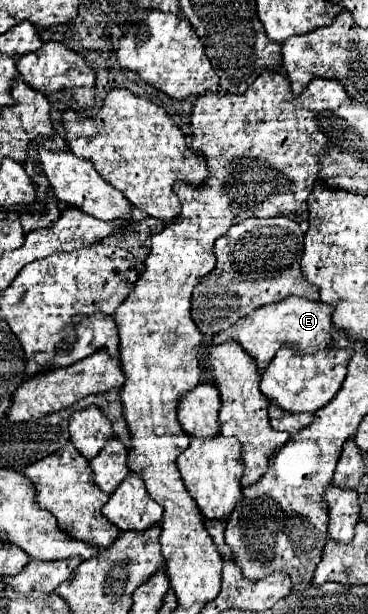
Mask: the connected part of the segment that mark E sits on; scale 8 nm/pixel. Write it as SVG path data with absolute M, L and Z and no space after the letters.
M287 297L279 303L265 305L245 315L233 327L217 333L213 337L213 343L225 343L229 339L235 339L237 343L243 345L247 353L255 357L259 371L263 371L269 365L269 359L273 359L275 353L281 349L281 345L295 345L297 349L303 351L319 351L329 347L333 343L331 315L333 315L333 305L321 301L309 301L303 297Z

